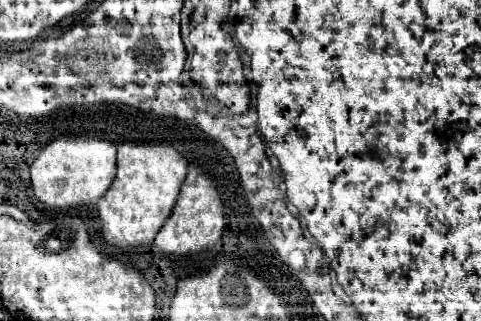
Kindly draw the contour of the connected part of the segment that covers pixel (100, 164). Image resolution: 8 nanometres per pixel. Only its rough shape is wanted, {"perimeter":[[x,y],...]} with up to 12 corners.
{"perimeter":[[58,137],[30,165],[50,209],[94,205],[116,177],[116,145]]}

